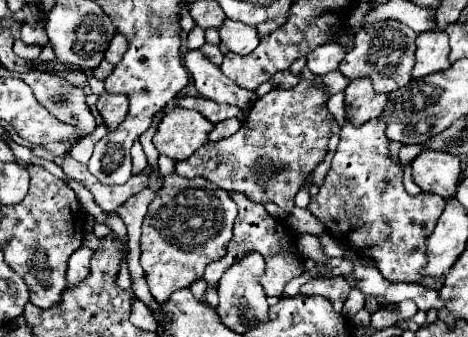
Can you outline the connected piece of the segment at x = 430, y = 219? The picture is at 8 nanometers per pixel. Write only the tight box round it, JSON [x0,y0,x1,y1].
[308,117,444,289]

